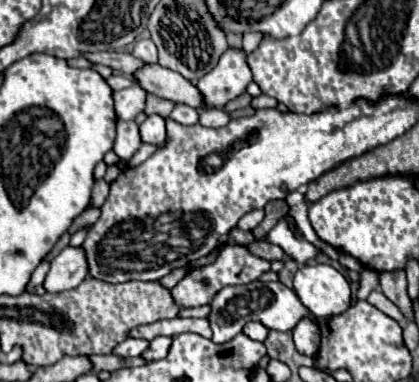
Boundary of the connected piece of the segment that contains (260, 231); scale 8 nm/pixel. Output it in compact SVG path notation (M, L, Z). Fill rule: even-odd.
M272 201L272 203L268 203L268 207L264 207L264 219L262 219L262 223L254 229L254 235L256 237L266 237L266 233L280 221L280 219L284 219L288 213L288 207L286 207L286 203L282 203L282 201Z

